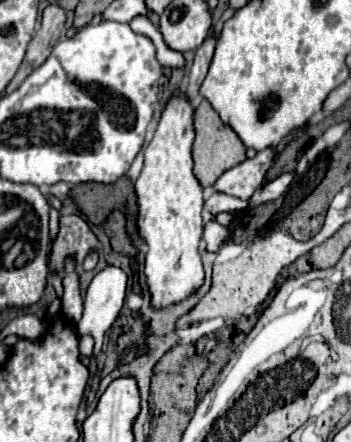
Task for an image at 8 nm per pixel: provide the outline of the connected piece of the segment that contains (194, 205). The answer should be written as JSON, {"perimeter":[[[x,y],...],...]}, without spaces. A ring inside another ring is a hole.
{"perimeter":[[[173,98],[163,110],[153,140],[145,152],[143,172],[135,182],[139,206],[137,230],[149,246],[145,254],[145,276],[153,310],[163,310],[171,304],[187,300],[201,288],[205,278],[199,254],[199,242],[203,234],[201,210],[205,200],[203,188],[193,174],[193,138],[193,108],[187,98]]]}

